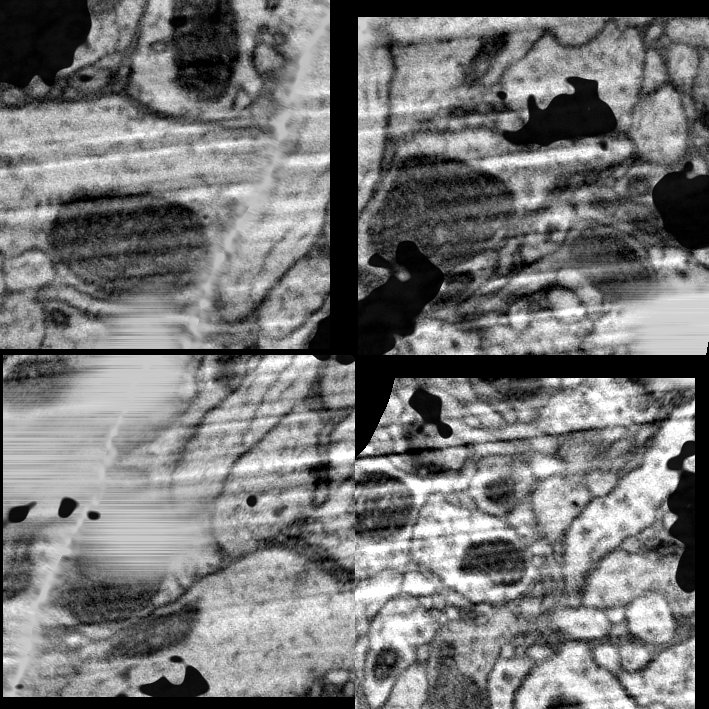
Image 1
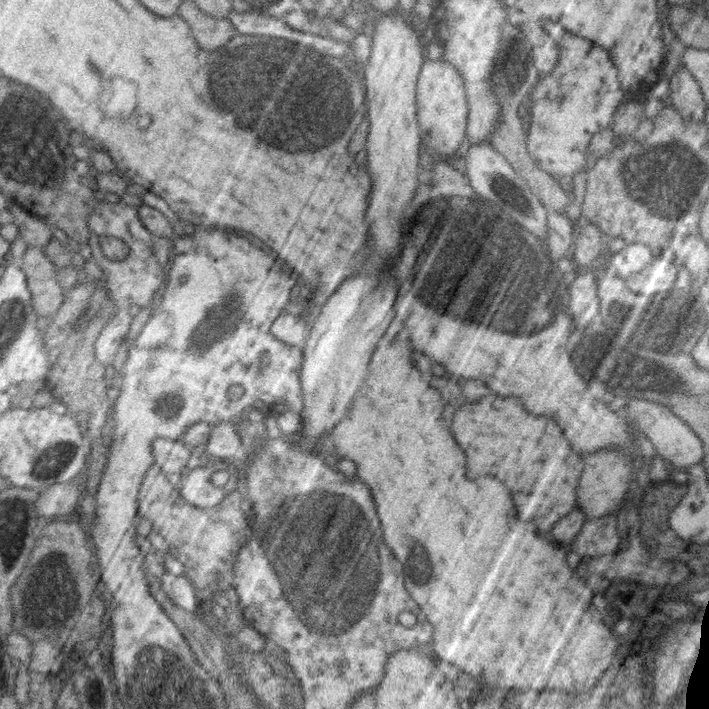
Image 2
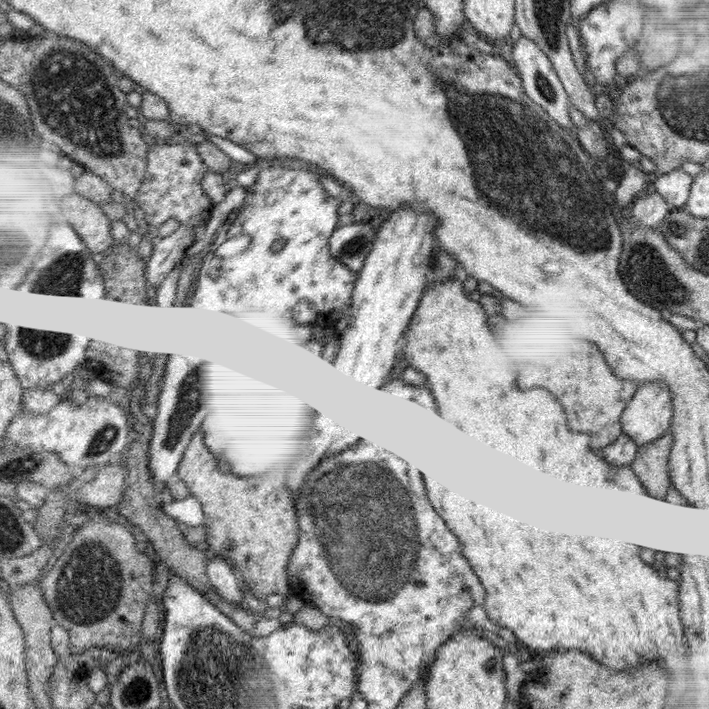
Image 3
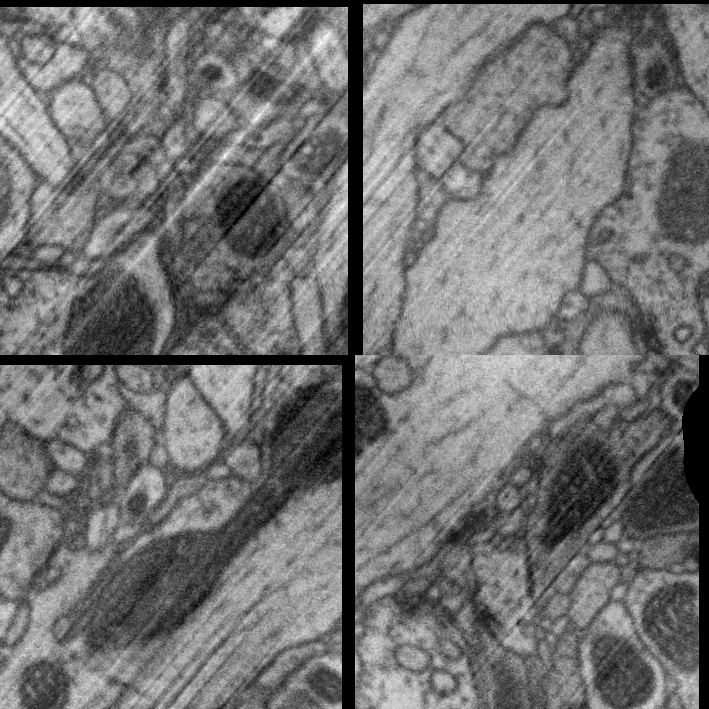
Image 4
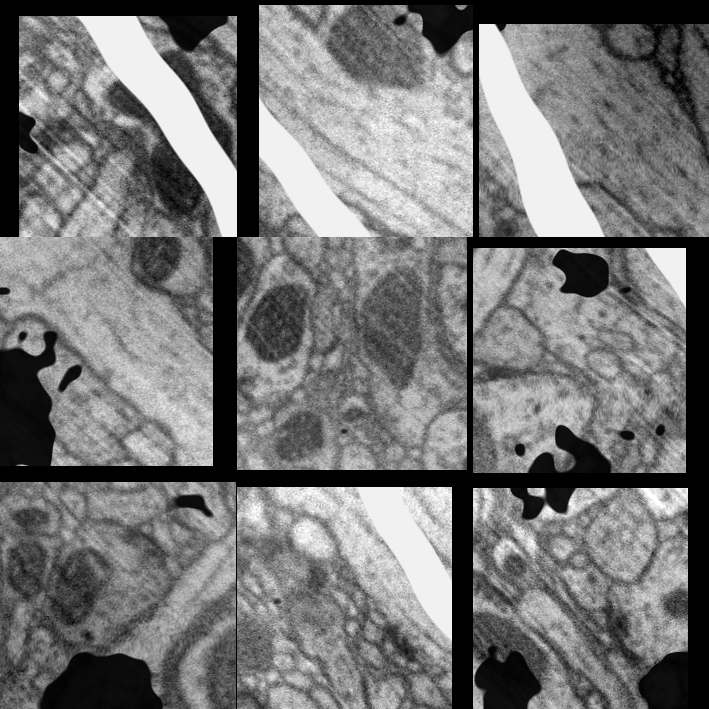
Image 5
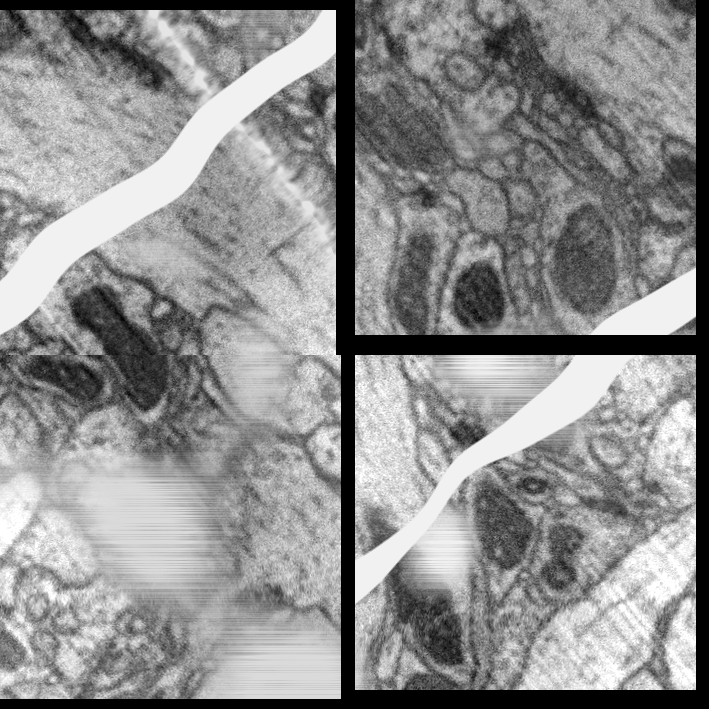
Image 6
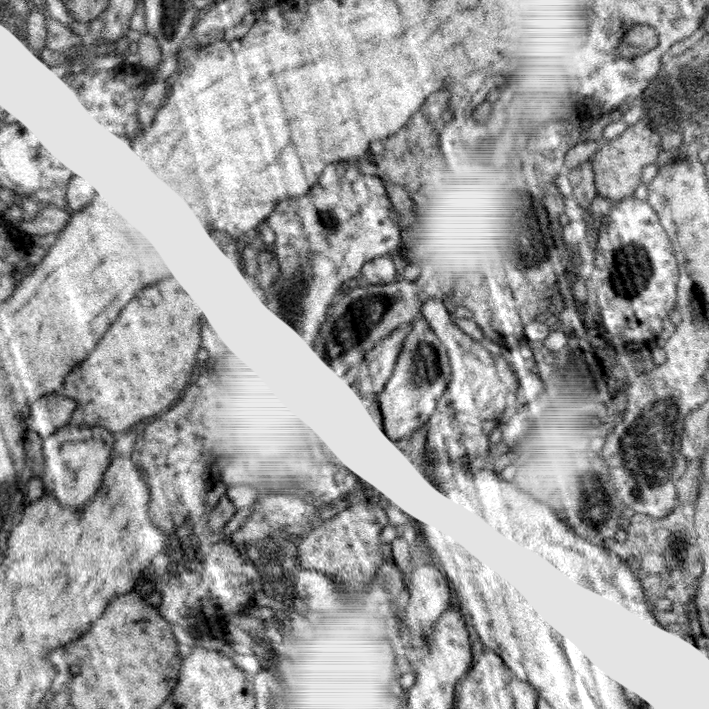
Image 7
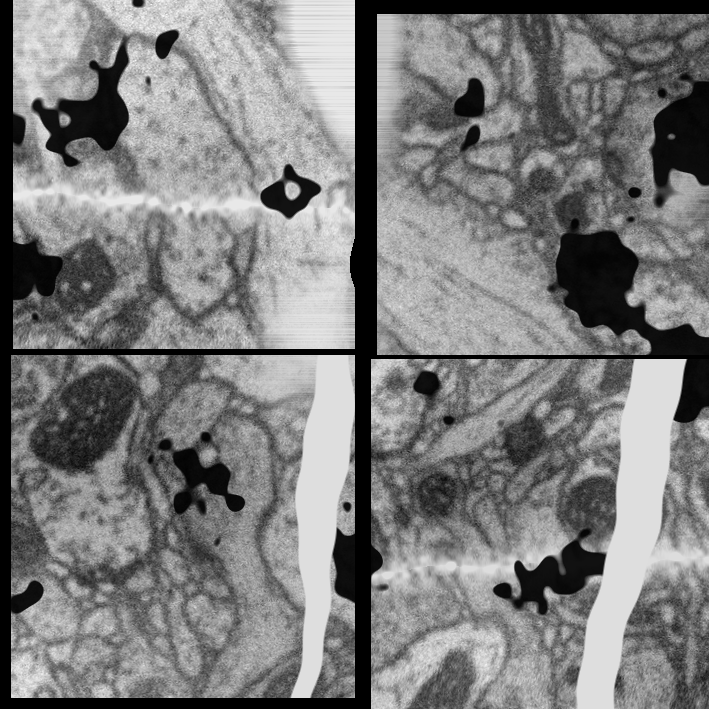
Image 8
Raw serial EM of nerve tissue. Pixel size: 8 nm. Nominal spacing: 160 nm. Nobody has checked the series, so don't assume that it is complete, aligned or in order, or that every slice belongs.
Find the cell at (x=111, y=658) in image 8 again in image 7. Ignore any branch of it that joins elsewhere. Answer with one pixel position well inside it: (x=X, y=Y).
(x=583, y=181)

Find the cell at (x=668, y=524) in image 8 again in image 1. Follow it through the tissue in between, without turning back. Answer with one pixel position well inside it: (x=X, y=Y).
(x=648, y=617)

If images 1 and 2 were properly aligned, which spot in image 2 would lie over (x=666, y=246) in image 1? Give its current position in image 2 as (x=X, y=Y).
(x=687, y=364)

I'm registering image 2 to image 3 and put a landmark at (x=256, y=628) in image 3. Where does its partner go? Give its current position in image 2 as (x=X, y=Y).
(x=213, y=648)

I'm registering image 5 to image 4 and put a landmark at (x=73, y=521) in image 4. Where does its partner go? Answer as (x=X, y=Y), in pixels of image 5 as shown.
(x=580, y=595)

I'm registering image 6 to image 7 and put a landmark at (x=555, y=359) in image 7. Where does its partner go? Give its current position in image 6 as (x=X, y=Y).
(x=594, y=422)

